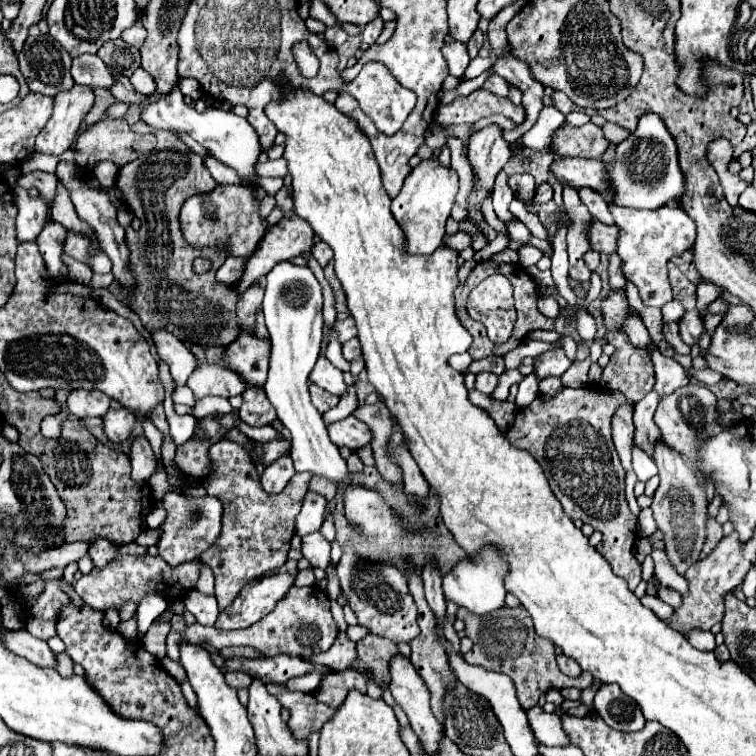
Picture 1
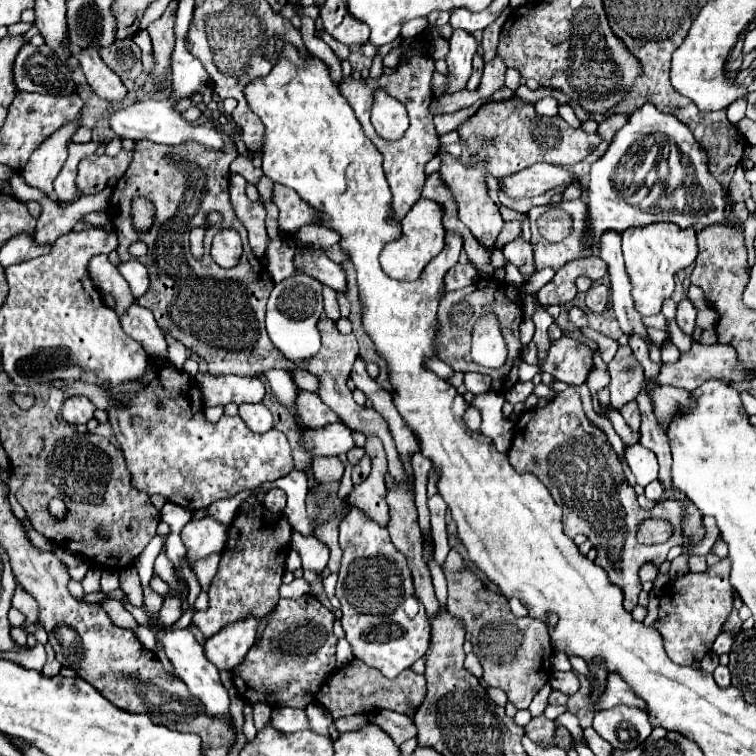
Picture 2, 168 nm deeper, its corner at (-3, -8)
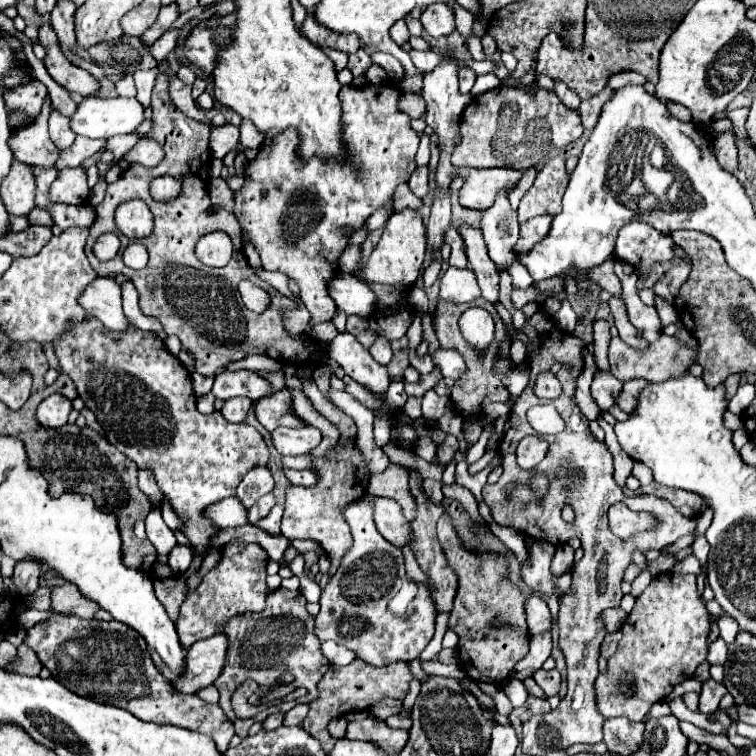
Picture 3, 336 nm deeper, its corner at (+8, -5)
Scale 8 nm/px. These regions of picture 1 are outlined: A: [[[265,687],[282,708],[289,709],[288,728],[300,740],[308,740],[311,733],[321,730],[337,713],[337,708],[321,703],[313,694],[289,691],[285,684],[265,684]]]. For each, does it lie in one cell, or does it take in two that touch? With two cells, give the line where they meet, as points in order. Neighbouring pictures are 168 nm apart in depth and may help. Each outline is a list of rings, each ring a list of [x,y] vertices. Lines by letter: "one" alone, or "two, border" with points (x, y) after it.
A: one

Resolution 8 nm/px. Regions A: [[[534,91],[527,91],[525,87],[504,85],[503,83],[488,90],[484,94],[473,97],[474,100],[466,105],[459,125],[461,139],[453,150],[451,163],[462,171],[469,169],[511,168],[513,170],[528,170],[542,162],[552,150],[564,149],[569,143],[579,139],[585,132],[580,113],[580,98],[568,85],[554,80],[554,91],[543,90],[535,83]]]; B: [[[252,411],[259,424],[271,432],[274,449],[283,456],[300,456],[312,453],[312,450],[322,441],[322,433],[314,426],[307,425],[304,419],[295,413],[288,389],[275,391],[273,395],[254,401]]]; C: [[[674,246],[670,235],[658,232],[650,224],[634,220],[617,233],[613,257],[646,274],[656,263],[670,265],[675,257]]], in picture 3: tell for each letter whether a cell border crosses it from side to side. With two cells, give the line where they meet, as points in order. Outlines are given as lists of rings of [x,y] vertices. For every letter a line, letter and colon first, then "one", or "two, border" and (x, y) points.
A: two, border (554, 91), (555, 95), (564, 104), (577, 110)
B: two, border (307, 425), (299, 427), (283, 425), (276, 427), (271, 432)
C: one

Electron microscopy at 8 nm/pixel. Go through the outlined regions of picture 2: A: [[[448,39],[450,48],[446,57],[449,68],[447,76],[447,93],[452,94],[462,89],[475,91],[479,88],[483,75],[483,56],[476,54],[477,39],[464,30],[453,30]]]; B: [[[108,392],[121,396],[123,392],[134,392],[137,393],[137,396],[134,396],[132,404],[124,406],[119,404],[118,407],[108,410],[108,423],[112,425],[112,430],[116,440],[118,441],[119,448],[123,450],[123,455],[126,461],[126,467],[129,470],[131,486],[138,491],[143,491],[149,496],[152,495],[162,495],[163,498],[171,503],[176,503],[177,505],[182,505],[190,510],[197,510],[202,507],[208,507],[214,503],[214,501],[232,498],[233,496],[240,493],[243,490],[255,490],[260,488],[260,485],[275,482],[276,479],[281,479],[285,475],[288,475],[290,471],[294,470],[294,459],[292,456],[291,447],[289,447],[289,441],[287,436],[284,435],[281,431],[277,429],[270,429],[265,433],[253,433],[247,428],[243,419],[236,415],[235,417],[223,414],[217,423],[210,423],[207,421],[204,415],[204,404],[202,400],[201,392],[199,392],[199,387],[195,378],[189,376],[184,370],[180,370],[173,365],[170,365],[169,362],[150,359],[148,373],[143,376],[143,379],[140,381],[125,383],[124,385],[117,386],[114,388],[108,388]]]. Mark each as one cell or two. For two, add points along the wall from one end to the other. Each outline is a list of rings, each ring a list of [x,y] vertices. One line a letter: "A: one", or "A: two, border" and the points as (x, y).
A: two, border (476, 54), (471, 60), (471, 72), (466, 80), (466, 88)
B: one

